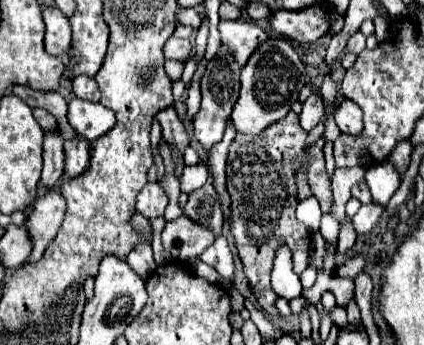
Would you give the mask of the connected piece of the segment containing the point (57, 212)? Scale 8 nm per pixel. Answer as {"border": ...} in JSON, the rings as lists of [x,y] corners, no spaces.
{"border":[[[53,187],[45,191],[45,195],[37,197],[33,203],[33,209],[27,217],[27,235],[33,243],[33,251],[29,255],[29,261],[41,259],[45,247],[55,239],[57,229],[61,227],[65,213],[65,201],[59,195],[59,189]]]}

